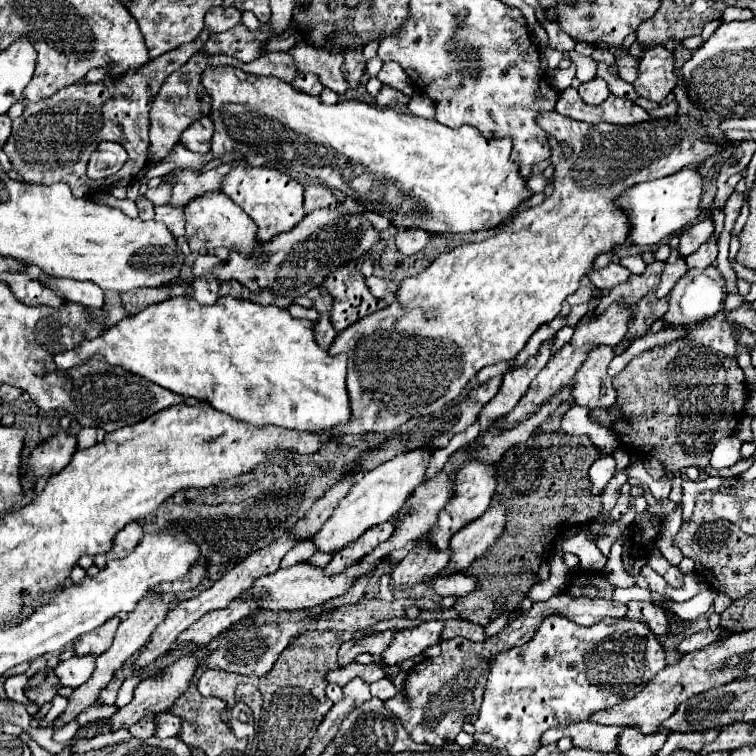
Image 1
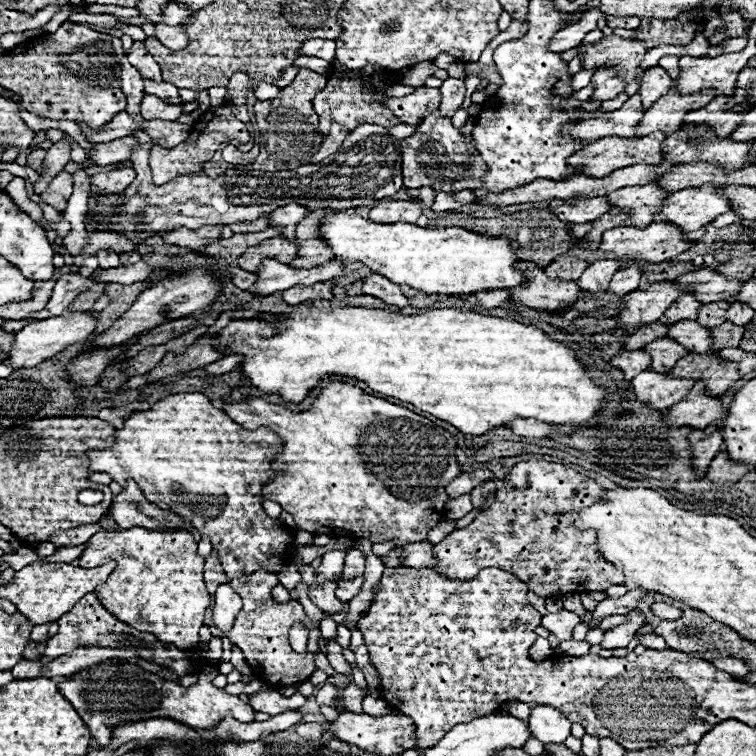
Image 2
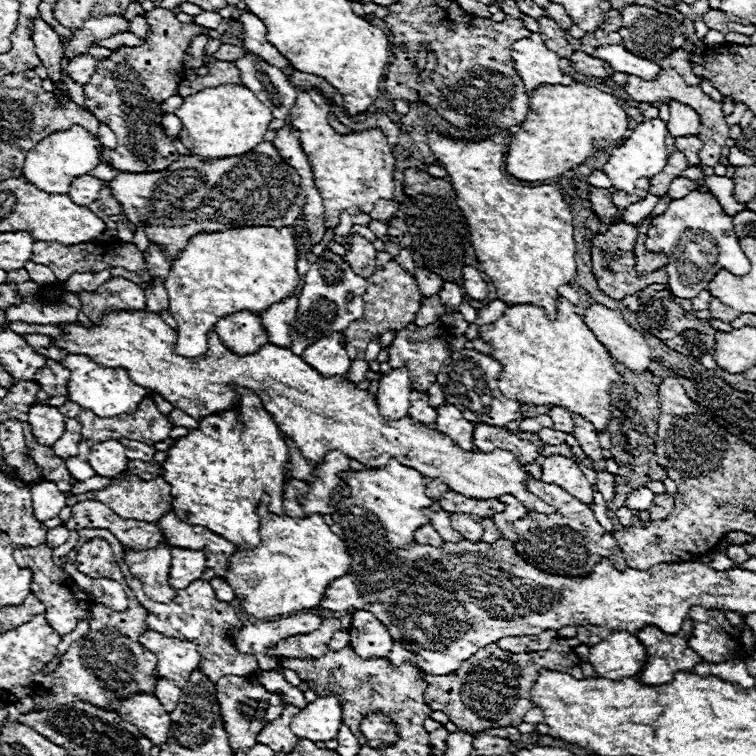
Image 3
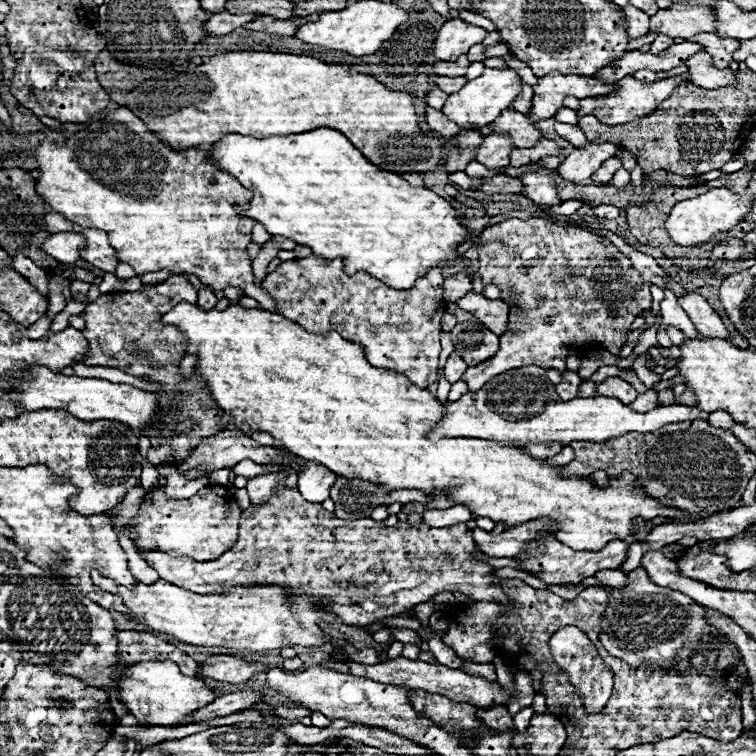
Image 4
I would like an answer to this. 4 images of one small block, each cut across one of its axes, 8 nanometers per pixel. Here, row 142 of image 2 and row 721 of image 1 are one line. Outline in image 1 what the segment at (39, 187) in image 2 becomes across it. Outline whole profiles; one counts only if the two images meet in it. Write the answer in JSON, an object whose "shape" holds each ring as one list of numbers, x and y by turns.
{"shape":[[148,594,148,596,144,596,144,600,140,600,140,604,134,608,134,612,128,614,128,618,126,618,124,622,120,622,112,646,110,646,102,656,96,658,96,668,94,668,94,672,92,672,92,678,86,680,86,684,78,686,78,688,68,696,68,706,66,706,66,710,54,720,52,728,62,728,62,726,66,726,66,724,68,724,70,720,74,720,86,706,90,706,90,704,96,702,98,692,114,678,114,672,116,672,118,668,122,668,122,666,148,642,150,634,152,634,154,628,164,620,164,616,168,614,168,610,170,610,170,606,160,600,160,594]]}

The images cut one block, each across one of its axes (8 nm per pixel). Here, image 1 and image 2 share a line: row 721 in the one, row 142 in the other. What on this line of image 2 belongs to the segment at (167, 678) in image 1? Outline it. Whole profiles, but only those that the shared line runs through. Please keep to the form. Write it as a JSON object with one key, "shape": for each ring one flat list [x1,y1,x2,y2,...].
{"shape":[[124,136,124,138,116,138,112,142,106,144,96,144,94,154,90,156,98,166,108,166,108,164,118,164,130,158,132,148,138,144,138,140,134,136]]}

